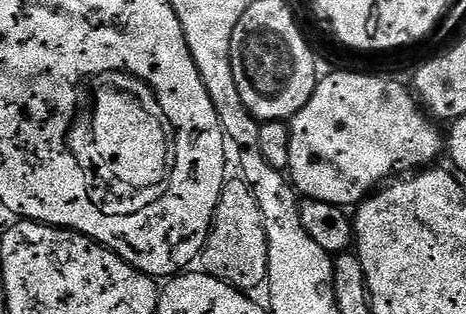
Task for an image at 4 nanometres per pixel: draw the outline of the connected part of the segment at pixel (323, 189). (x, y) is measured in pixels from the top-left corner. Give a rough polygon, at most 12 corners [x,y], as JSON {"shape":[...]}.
{"shape":[[339,68],[289,119],[303,199],[354,208],[443,153],[398,82]]}

